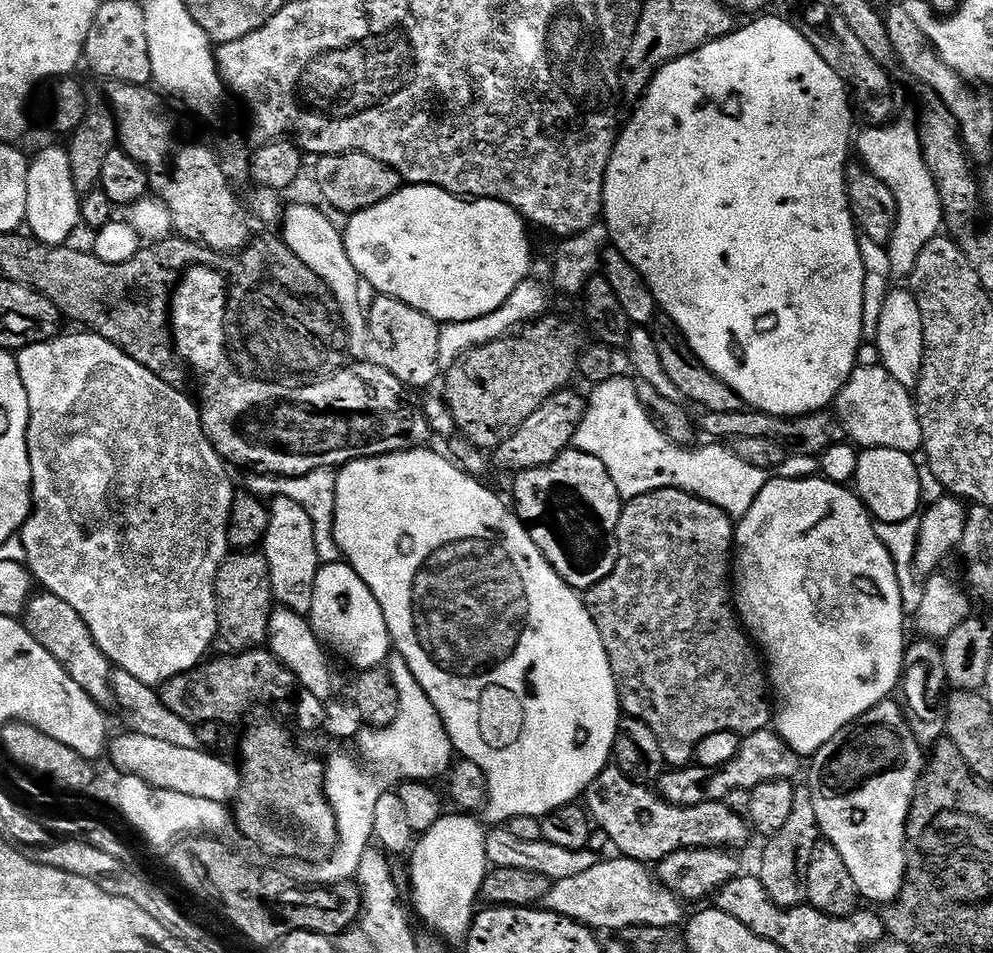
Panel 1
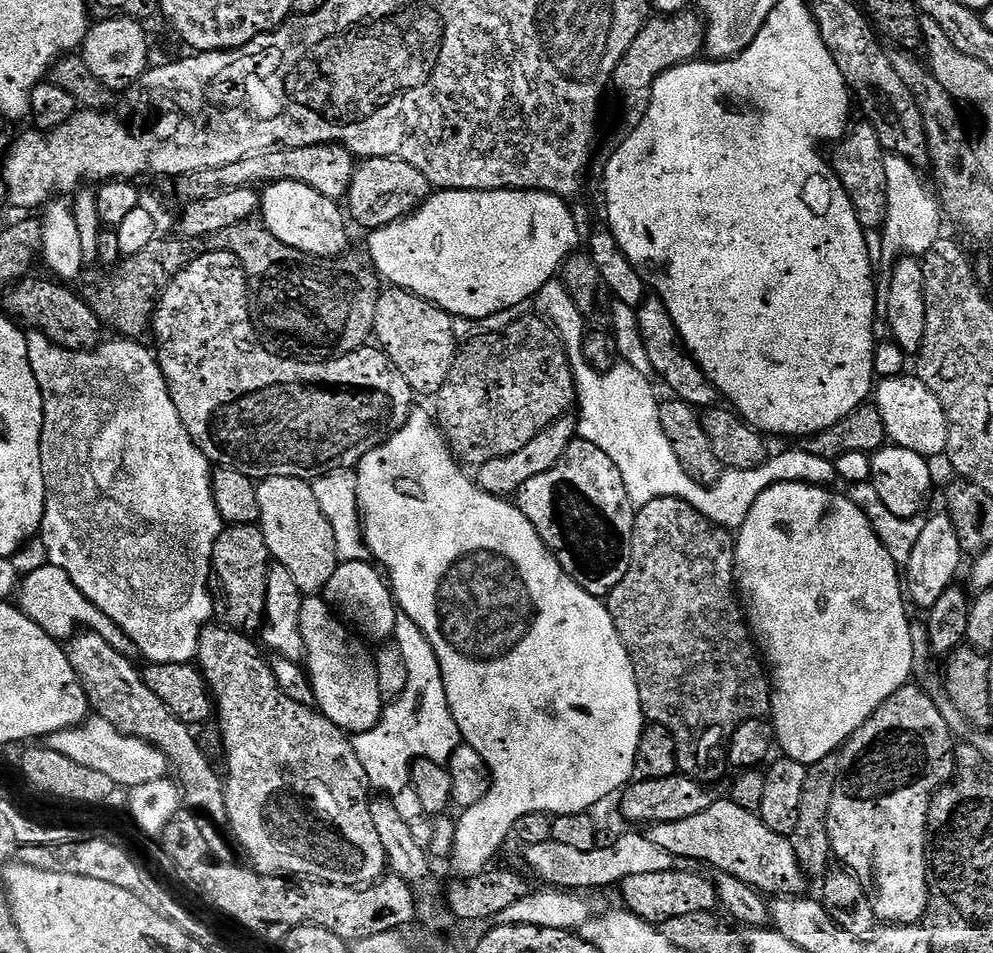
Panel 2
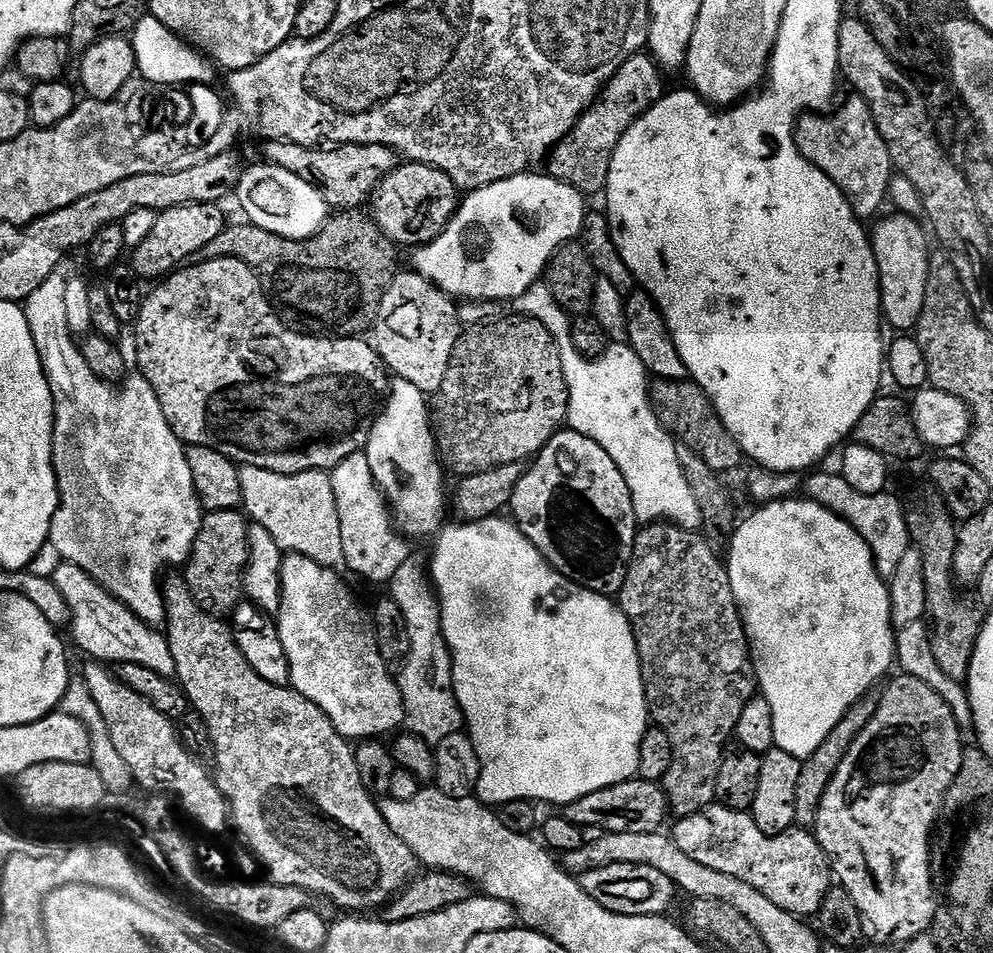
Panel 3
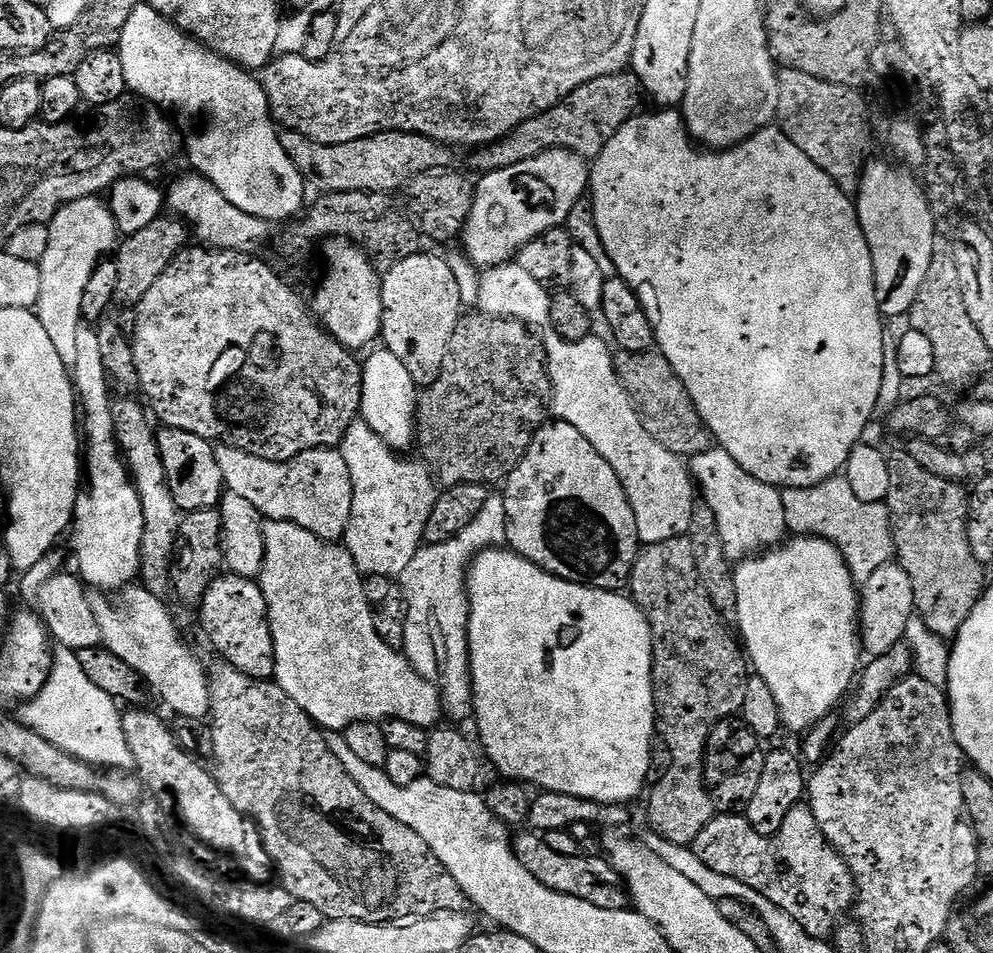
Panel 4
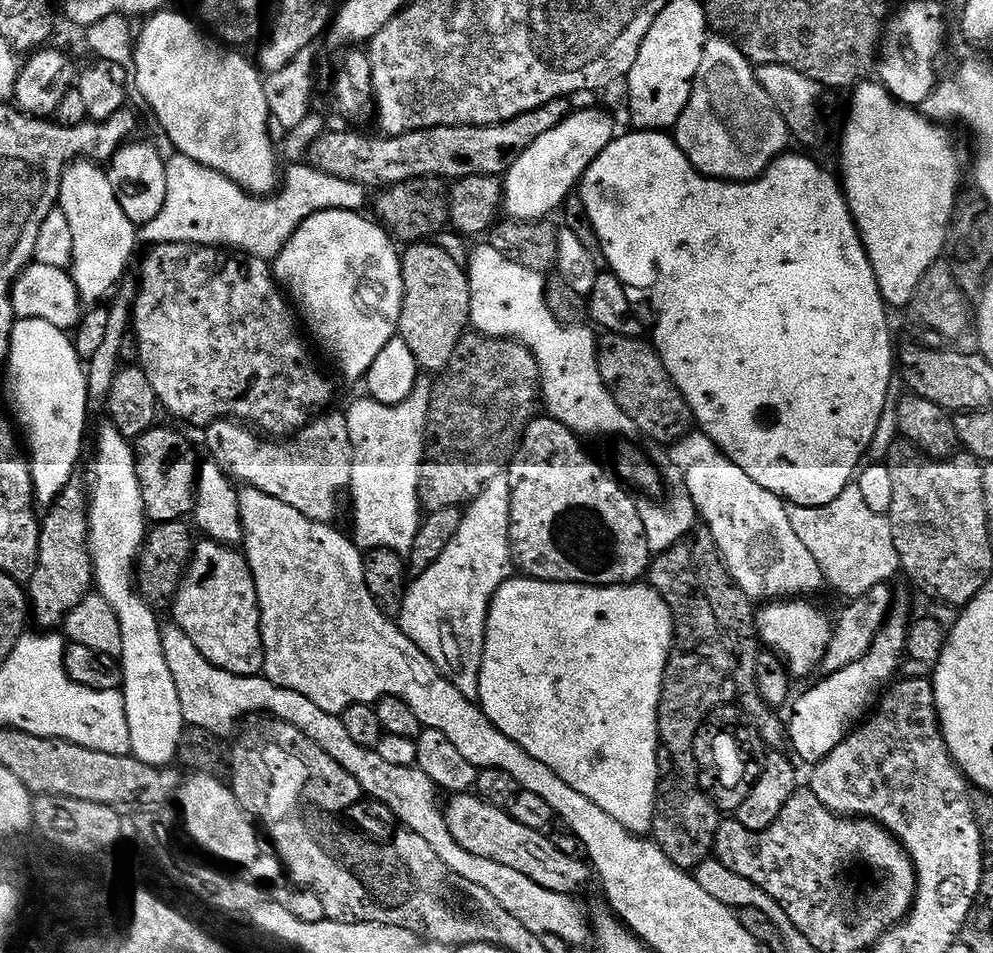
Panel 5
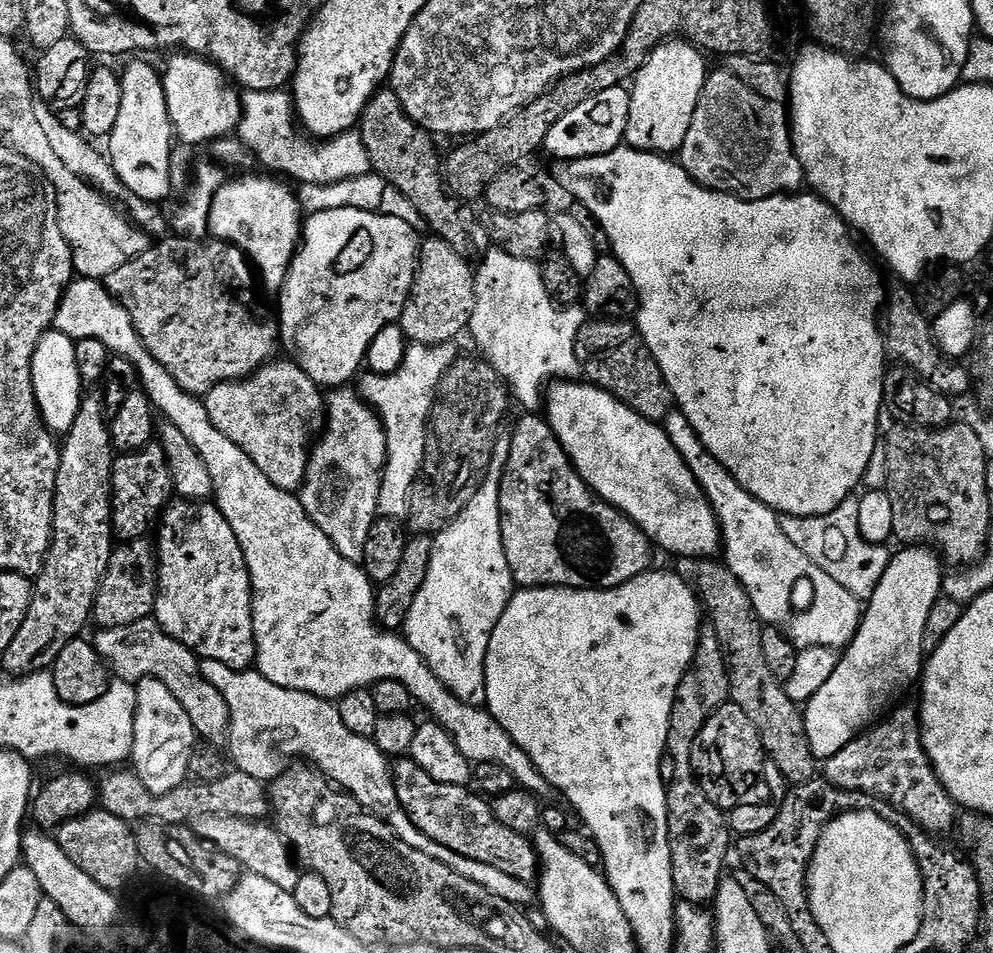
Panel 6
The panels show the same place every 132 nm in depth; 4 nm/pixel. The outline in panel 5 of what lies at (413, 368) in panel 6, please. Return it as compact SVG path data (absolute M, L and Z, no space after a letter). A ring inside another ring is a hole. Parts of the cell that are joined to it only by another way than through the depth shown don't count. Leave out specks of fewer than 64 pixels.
M424 378L417 379L414 390L402 402L397 404L383 404L371 398L356 400L349 408L346 408L348 417L348 429L350 430L350 442L352 443L352 483L350 485L350 496L352 492L352 512L356 515L356 521L352 524L351 539L356 541L357 548L371 550L374 548L385 548L406 554L414 546L414 538L420 529L422 509L420 506L420 495L418 494L418 482L420 481L420 467L424 461L424 427L428 424L428 407L432 397L432 384L424 381Z

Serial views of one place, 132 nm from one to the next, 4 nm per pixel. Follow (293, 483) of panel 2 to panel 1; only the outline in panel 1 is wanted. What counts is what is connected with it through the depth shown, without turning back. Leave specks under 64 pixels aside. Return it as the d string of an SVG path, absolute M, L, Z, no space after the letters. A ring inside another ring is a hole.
M277 496L268 509L270 526L264 535L262 554L270 566L270 582L275 603L300 616L311 617L314 606L314 582L321 563L316 549L314 526L303 503Z

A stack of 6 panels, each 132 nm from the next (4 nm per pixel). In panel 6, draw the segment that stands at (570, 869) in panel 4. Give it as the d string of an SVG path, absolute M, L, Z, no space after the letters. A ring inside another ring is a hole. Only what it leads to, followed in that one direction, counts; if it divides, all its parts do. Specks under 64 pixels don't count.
M411 758L395 761L394 779L402 810L410 814L410 822L414 822L414 826L418 826L426 838L434 838L434 842L446 846L446 850L454 850L454 854L462 854L462 858L474 858L474 862L486 862L486 866L494 866L494 870L503 870L505 874L510 874L510 878L518 878L527 884L537 879L541 866L535 843L528 836L518 834L518 830L502 826L502 822L494 818L491 803L483 795L477 794L471 787L446 786L442 782L434 782L434 778L430 778L430 774L426 774L426 770L422 770L422 766L418 766L418 762Z

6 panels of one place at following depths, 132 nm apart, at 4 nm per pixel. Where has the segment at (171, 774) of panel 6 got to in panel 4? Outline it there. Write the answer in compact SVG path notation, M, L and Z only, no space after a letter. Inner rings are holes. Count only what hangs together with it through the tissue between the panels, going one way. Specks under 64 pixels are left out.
M81 323L74 338L74 362L70 370L82 409L82 432L86 437L86 487L76 502L70 525L72 552L85 585L93 589L123 590L140 574L140 539L144 525L142 502L116 440L112 417L114 396L108 393L110 381L106 366L102 366L100 333L91 323Z

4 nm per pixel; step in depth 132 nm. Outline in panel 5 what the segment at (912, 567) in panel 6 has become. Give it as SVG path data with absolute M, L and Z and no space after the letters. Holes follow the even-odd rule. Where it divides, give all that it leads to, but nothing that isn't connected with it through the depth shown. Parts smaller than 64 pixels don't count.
M895 612L885 619L870 650L862 658L858 658L858 662L850 662L850 666L825 675L825 680L818 681L809 692L804 692L801 696L799 693L795 697L791 705L793 716L786 720L786 736L790 741L790 748L792 744L791 751L797 757L800 755L808 766L815 766L826 759L854 731L877 707L878 701L901 671L906 655L904 647L910 616L904 612Z

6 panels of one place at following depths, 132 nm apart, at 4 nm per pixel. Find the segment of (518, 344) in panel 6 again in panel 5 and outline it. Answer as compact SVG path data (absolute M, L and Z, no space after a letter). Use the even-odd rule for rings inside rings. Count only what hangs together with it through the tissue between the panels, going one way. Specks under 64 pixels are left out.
M481 242L476 249L473 247L469 251L466 271L470 282L471 327L481 336L503 336L509 340L517 340L530 349L532 357L540 367L542 404L543 407L548 407L545 408L547 415L562 422L581 438L596 435L628 436L636 432L634 422L626 418L626 414L618 406L618 402L614 402L610 390L602 382L596 357L597 333L588 326L559 324L548 309L548 303L544 297L546 280L541 273L526 270L526 266L518 266L518 262L510 262L510 258L498 254L498 250L494 250L494 246L487 242Z

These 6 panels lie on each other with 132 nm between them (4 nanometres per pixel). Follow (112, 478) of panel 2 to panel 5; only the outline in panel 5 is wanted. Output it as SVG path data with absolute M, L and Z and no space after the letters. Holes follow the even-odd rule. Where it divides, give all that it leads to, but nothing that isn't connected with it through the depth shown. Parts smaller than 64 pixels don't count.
M76 160L67 165L63 178L60 179L59 198L57 200L59 211L66 214L67 224L70 226L72 240L72 263L70 265L70 275L80 292L81 301L96 302L99 296L104 296L125 279L124 271L128 268L128 263L132 260L132 251L138 248L137 227L130 222L122 210L121 203L118 202L114 188L110 185L107 171L101 165L94 165L90 160Z

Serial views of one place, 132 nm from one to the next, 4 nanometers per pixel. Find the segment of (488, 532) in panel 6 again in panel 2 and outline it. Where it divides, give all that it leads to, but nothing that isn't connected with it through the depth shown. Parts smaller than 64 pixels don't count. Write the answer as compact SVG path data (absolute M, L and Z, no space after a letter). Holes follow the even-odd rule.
M401 615L396 622L394 640L401 650L401 656L404 659L404 665L407 668L408 680L405 690L400 696L391 701L392 704L383 709L380 720L373 728L365 732L355 733L351 737L354 754L358 756L358 762L362 764L367 783L376 788L385 788L388 794L395 791L396 788L406 787L410 784L410 769L415 760L429 760L435 764L447 765L448 760L454 754L454 750L462 742L462 737L454 718L450 714L450 706L446 702L446 692L444 683L439 675L431 667L424 668L433 659L432 647L418 626L406 615Z

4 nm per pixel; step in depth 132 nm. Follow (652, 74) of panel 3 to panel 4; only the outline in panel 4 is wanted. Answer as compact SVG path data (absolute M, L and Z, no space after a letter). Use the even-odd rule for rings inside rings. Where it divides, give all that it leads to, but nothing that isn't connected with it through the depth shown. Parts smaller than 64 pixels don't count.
M631 70L594 78L578 86L578 90L574 90L566 99L559 100L550 110L540 112L520 124L510 135L503 136L495 144L475 149L477 173L497 172L518 162L538 158L554 148L564 148L581 158L598 157L606 142L610 142L610 138L614 138L614 134L618 134L618 130L622 130L622 126L626 126L626 122L641 111L640 100L644 99L644 87Z

